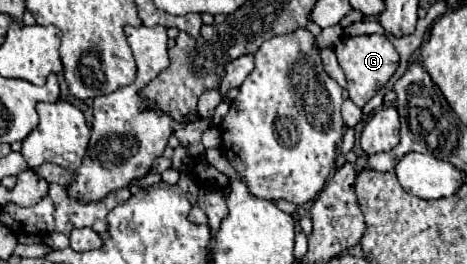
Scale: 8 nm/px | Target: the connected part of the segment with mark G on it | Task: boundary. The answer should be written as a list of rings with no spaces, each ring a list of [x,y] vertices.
[[[369,34],[369,36],[343,36],[341,42],[335,46],[337,60],[347,76],[349,82],[349,98],[357,106],[365,106],[395,74],[399,68],[399,54],[391,40],[383,34]]]

